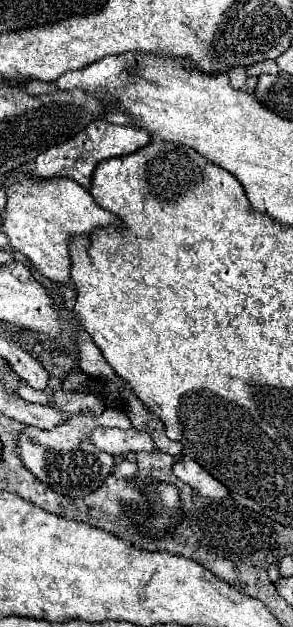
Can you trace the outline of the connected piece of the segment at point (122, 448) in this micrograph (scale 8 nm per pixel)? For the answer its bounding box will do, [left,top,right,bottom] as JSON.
[89,427,153,455]

